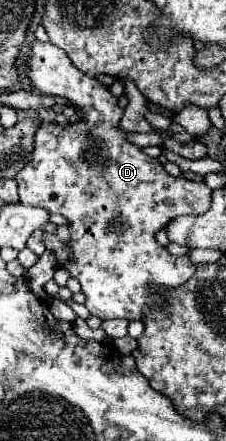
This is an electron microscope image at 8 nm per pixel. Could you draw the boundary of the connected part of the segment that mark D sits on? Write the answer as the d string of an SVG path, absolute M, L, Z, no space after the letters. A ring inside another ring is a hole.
M32 43L28 59L28 77L32 85L46 95L56 95L70 99L78 111L78 123L60 127L56 123L44 121L36 133L36 149L32 161L16 173L20 203L42 207L48 213L60 213L68 219L70 241L62 243L56 235L44 235L44 245L54 253L56 265L66 269L70 277L78 279L82 293L86 297L84 305L96 317L104 319L142 319L144 305L150 305L152 297L146 287L150 283L178 287L186 283L196 271L188 257L174 257L156 241L156 233L164 229L174 217L180 215L202 215L210 209L210 187L202 181L190 181L184 177L170 177L158 159L150 159L140 145L134 145L126 139L126 131L120 129L120 119L124 109L118 105L118 97L110 93L108 87L96 79L78 71L70 57L54 47L52 43Z

